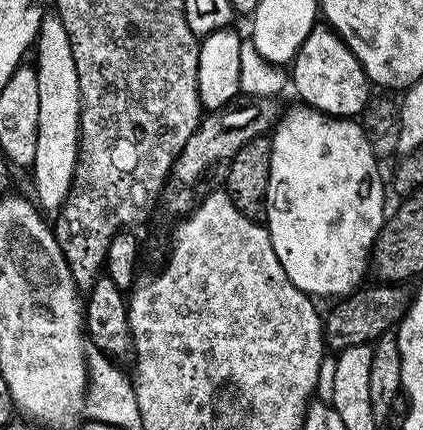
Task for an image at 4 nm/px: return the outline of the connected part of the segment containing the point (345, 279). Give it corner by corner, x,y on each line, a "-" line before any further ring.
304,103
296,104
288,113
286,110
280,116
269,137
271,143
271,166
269,167
265,228
267,234
271,237
273,251
277,251
277,259
281,259
281,267
285,267
285,275
289,275
293,287
297,287
302,293
306,293
315,299
320,299
319,297
342,299
355,292
357,286
362,282
359,280
362,279
363,272
368,272
372,245
385,222
385,213
383,215
383,177
379,174
380,162
377,160
375,152
369,147
369,139
358,120
345,117
331,117
329,114
312,109

